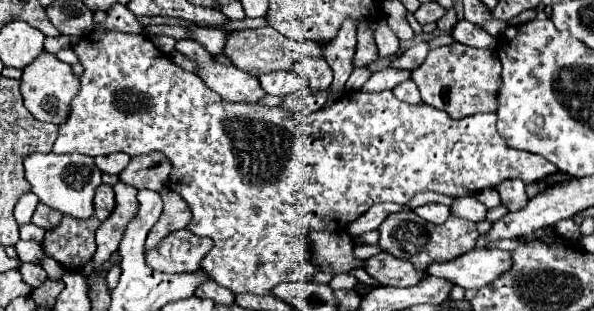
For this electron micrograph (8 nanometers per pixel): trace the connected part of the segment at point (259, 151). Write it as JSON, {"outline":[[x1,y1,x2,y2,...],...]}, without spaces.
{"outline":[[100,31,100,33,88,33,82,37,82,41,74,47,76,55,80,57,80,63,84,65,84,75,80,77,80,91,72,99,70,105,70,115,66,123,60,125,60,135,54,141,52,151,54,153,84,153,90,157,96,155,108,155,114,151,122,151,128,155,142,155,150,151,162,151,170,163,172,163,172,173,170,173,170,189,182,195,182,199,188,203,192,211,192,221,188,229,200,237,210,237,214,241,212,255,206,255,202,261,202,269,212,273,212,279,218,281,218,285,230,289,234,295,236,293,252,293,252,295,268,295,278,283,284,281,312,281,316,269,310,263,310,233,312,231,344,231,354,219,358,219,362,213,366,213,374,203,408,203,416,193,424,191,436,191,444,193,450,197,462,197,462,195,474,195,480,189,488,187,498,187,500,183,508,179,522,179,524,185,542,181,554,173,558,173,556,165,552,165,548,159,528,153,528,151,516,151,510,149,498,129,496,129,496,115,494,113,478,113,464,117,460,121,448,117,444,111,438,111,432,105,420,103,420,105,408,105,400,99,394,97,392,91,382,91,382,93,364,93,364,91,350,91,342,95,332,107,322,109,316,113,316,121,310,117,302,119,300,115,286,113,276,107,262,107,258,103,228,103,220,99,208,85,194,73,184,71,178,67,170,57,166,57,148,37,142,35,130,35,130,33,118,33,118,31]]}

